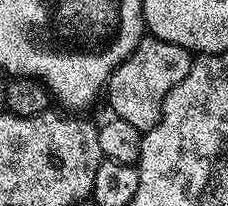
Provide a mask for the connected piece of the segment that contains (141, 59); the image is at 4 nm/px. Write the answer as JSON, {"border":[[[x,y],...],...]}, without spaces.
{"border":[[[144,36],[135,51],[119,65],[105,87],[105,99],[111,105],[110,113],[116,118],[133,124],[133,128],[148,131],[161,120],[165,96],[189,76],[193,61],[192,51],[181,44],[169,44],[160,38]]]}

